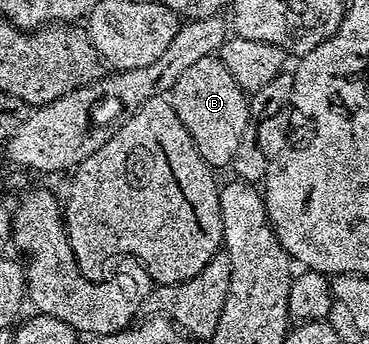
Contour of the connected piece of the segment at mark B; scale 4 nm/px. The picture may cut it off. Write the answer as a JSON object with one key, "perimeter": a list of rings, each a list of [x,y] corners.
{"perimeter":[[[215,56],[201,58],[201,62],[189,66],[181,78],[172,86],[169,99],[173,110],[177,110],[177,118],[189,130],[201,158],[210,164],[212,169],[226,169],[231,163],[233,154],[237,154],[237,142],[241,142],[241,134],[249,127],[247,105],[248,93],[237,86],[233,74]]]}

